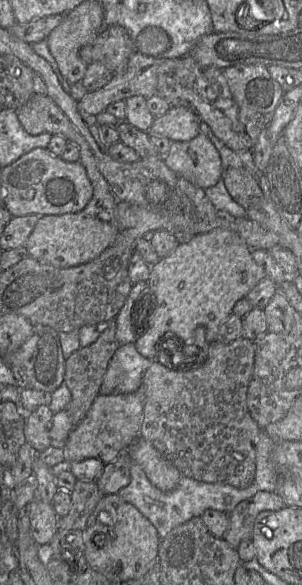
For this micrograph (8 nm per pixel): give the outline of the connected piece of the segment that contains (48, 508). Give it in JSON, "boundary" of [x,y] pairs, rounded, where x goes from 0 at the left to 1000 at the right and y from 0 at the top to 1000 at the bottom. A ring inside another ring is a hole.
{"boundary":[[[116,855],[96,862],[93,880],[106,918],[132,935],[159,935],[192,909],[195,884],[172,860]]]}

